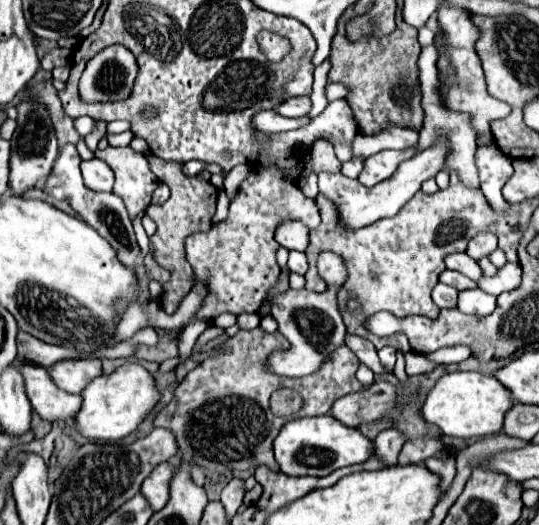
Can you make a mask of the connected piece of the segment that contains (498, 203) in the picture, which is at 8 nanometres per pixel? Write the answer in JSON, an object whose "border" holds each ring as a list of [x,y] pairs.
{"border":[[[496,146],[476,150],[476,166],[480,176],[480,190],[490,200],[494,210],[506,210],[508,202],[502,198],[502,186],[512,176],[512,162]]]}

